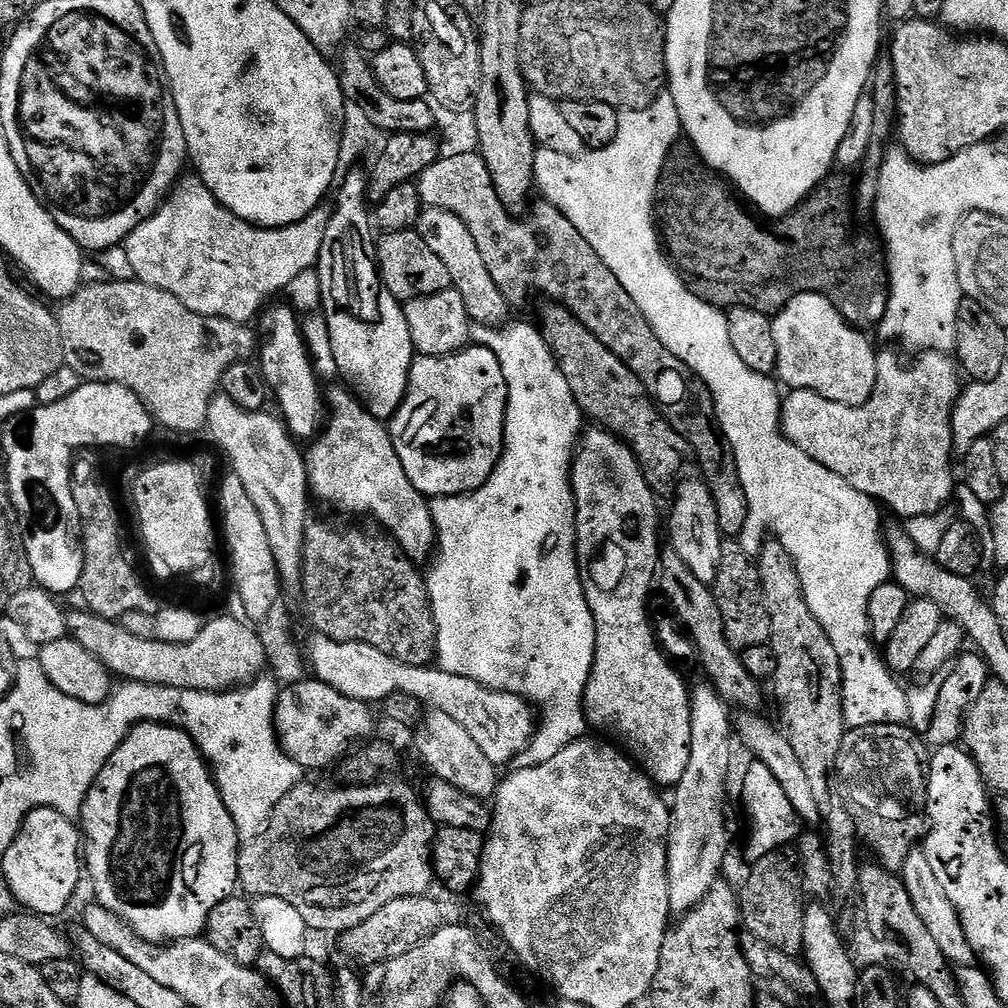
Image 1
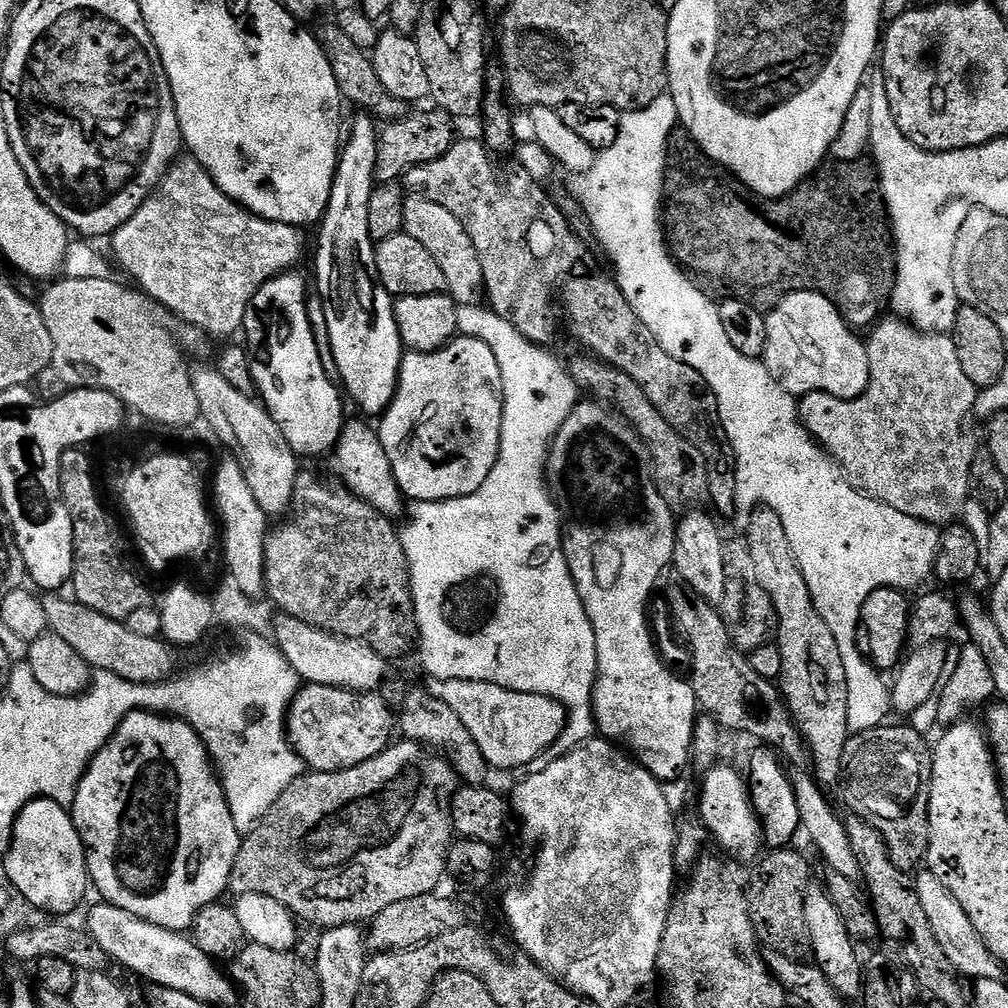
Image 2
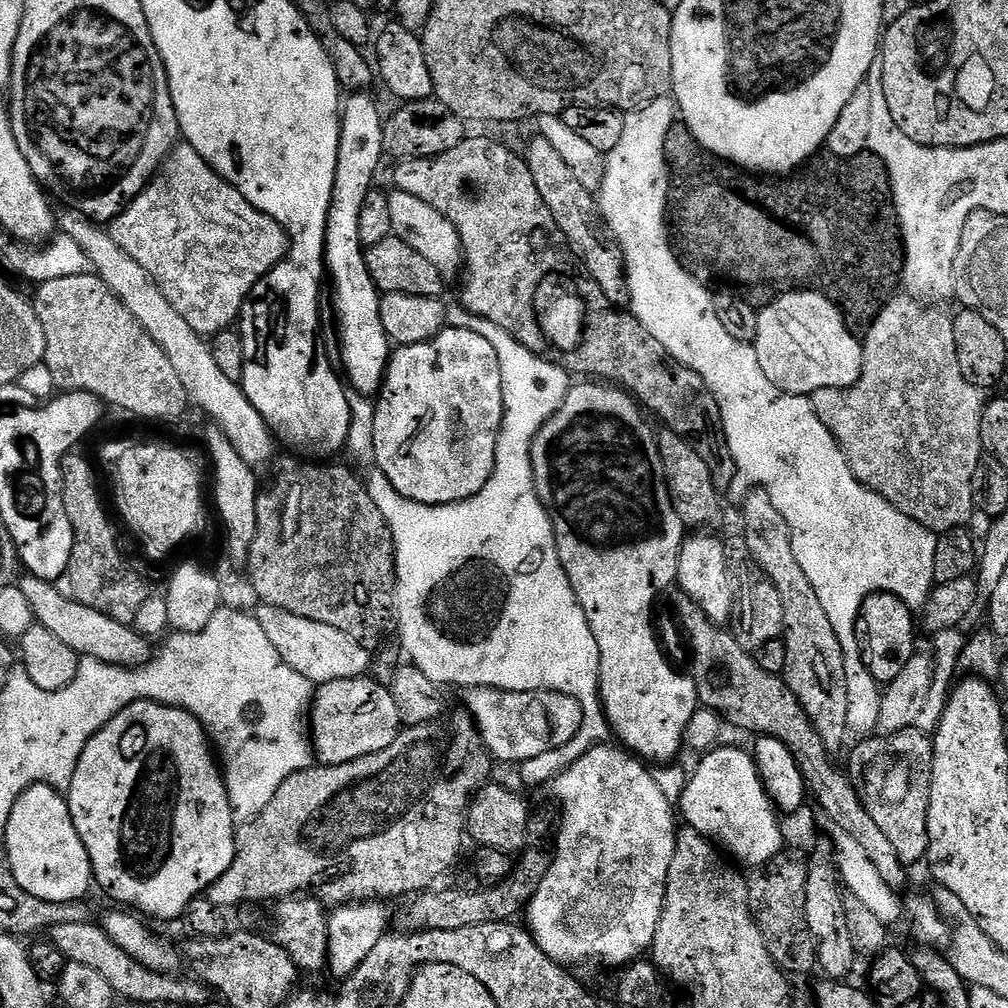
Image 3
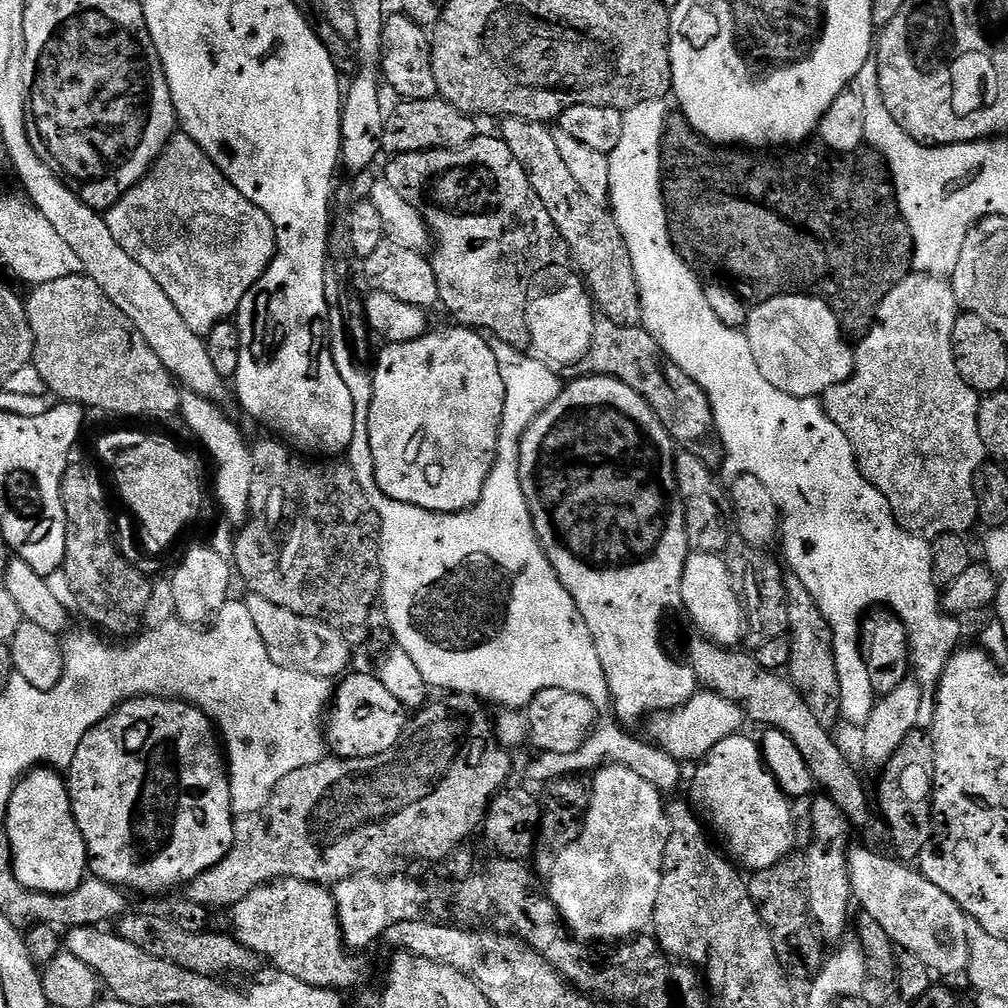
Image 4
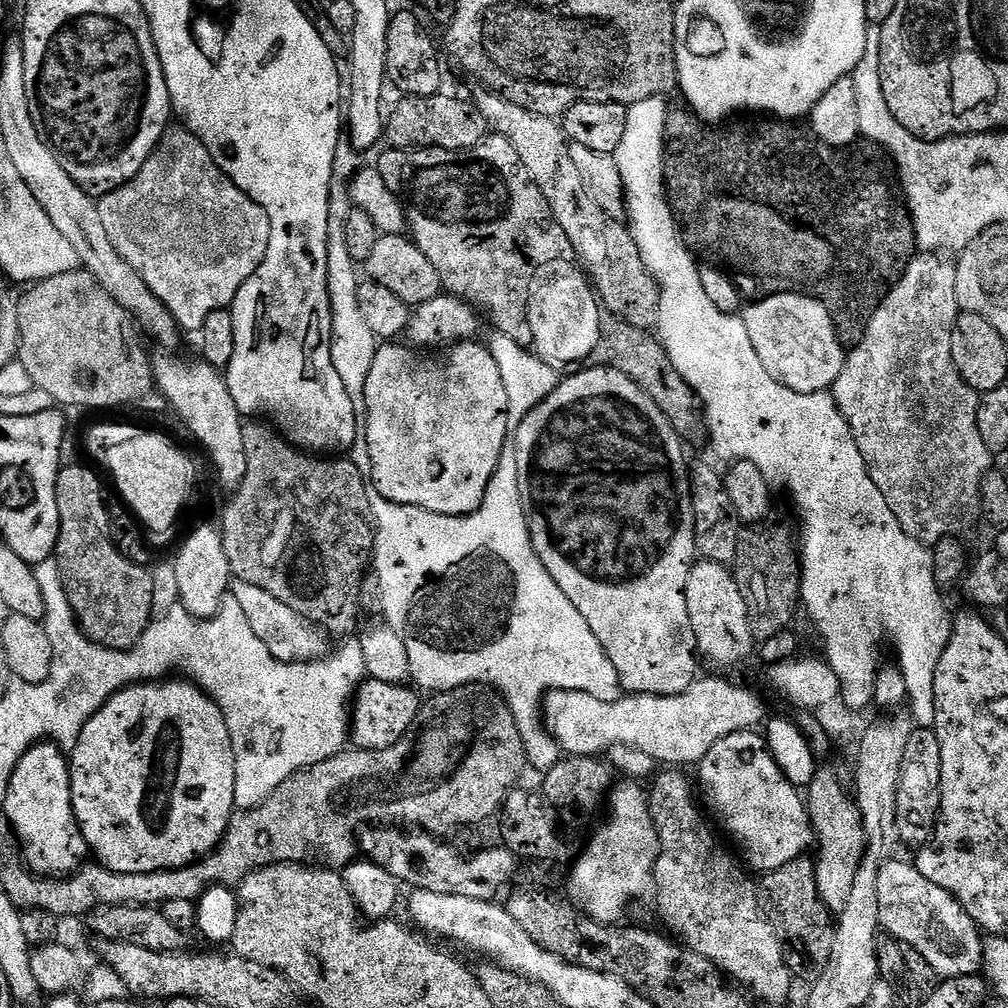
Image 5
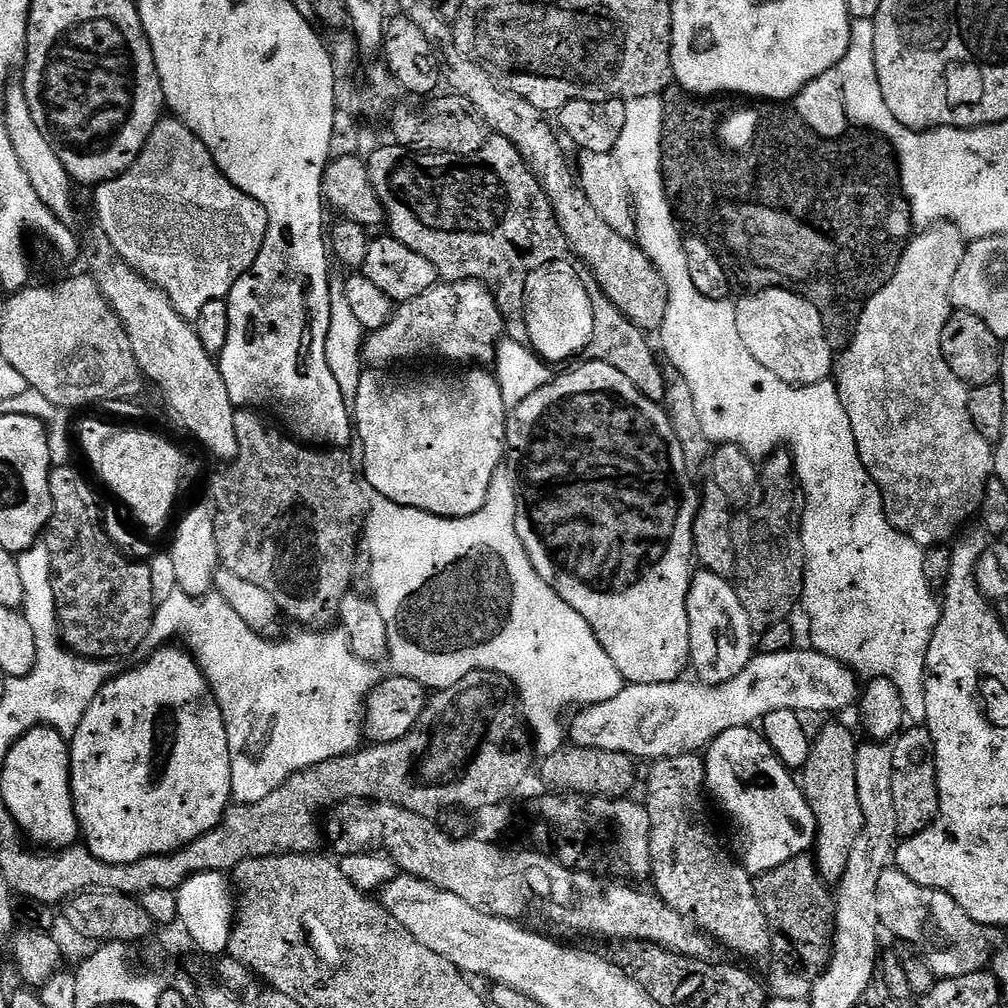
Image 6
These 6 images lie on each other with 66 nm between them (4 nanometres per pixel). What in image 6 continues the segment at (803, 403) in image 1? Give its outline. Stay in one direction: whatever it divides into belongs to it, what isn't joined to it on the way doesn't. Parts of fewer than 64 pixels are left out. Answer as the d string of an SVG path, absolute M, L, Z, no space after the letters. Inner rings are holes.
M941 222L924 231L928 232L922 233L921 236L920 233L913 235L909 240L908 249L902 254L894 278L890 278L888 285L882 290L878 290L878 294L874 294L874 298L870 298L870 302L858 322L856 332L852 335L852 345L844 349L839 357L838 367L834 372L834 383L842 398L846 418L850 418L850 430L854 430L854 442L858 446L862 466L870 474L873 484L884 500L884 513L887 514L888 521L899 532L910 537L915 544L927 550L935 545L947 545L969 523L967 520L971 516L973 519L979 513L986 486L994 476L994 448L989 440L982 438L982 434L978 434L978 430L974 426L974 418L970 418L970 398L968 397L970 389L968 385L963 384L956 377L954 370L950 370L950 366L942 354L942 330L946 330L946 322L954 311L952 307L954 274L958 274L958 266L964 257L966 241L955 224L947 222Z

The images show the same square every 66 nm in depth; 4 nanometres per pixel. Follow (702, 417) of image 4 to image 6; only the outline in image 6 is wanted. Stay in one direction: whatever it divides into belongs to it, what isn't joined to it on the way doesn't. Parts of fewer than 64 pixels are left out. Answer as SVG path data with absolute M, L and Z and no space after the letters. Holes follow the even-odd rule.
M601 299L598 304L598 311L595 313L596 321L593 326L593 338L586 349L588 360L601 360L614 370L622 370L630 382L643 396L655 400L663 401L664 386L666 383L666 372L656 365L656 356L652 353L652 348L648 345L649 337L641 332L638 326L630 323L622 313L616 309L614 302Z

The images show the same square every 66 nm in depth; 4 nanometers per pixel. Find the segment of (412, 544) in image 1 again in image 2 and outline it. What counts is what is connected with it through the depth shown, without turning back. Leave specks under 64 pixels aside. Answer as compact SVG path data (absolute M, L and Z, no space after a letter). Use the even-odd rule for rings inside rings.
M363 419L345 423L344 429L340 431L340 441L337 442L331 453L332 468L336 471L335 479L343 487L351 490L358 498L362 498L374 510L378 510L383 516L396 518L406 508L406 497L401 492L398 482L392 473L390 458L386 458L386 450L382 446L377 429L372 428Z

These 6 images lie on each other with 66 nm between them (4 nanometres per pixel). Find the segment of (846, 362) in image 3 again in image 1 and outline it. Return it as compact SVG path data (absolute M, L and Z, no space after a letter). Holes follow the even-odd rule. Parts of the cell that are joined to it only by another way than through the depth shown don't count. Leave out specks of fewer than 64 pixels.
M818 294L796 296L781 312L775 313L772 329L774 346L778 346L775 375L781 385L788 384L789 389L814 390L822 394L822 398L830 398L830 402L842 402L846 406L862 406L868 401L870 394L874 394L878 378L877 349L872 349L871 342L860 333L863 331L849 324L844 315L824 296Z

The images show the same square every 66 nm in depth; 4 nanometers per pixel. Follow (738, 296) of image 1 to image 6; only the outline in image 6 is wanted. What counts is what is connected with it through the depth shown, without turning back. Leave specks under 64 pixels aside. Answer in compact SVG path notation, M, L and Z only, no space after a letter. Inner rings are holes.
M679 86L666 89L662 94L664 102L664 121L662 122L662 142L660 143L660 172L664 176L664 189L668 192L668 199L678 209L679 215L684 216L693 224L695 231L703 236L704 241L716 251L716 256L728 272L733 281L753 293L764 292L768 288L785 288L796 292L802 299L808 300L819 310L824 318L824 329L833 353L843 353L844 349L852 345L852 335L856 332L858 322L874 294L882 290L894 278L900 265L900 259L908 242L914 235L914 221L908 208L904 208L904 200L900 200L900 188L896 188L896 168L892 168L892 152L880 144L880 140L844 140L844 144L824 144L824 140L816 140L812 132L808 132L804 124L794 122L788 106L772 106L767 113L763 113L760 129L754 138L752 147L743 152L725 150L718 143L714 133L718 128L718 115L712 108L704 108L705 101L687 92Z

